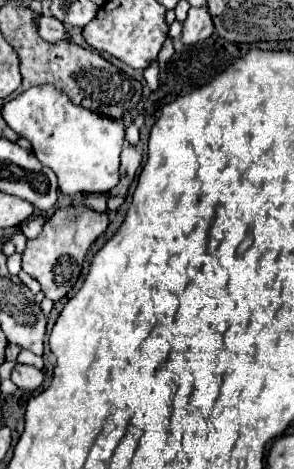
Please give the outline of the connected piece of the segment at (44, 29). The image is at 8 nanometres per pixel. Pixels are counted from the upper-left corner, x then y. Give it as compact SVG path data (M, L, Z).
M36 16L36 28L38 34L46 40L46 42L58 42L68 38L64 32L64 26L54 18L54 16Z

